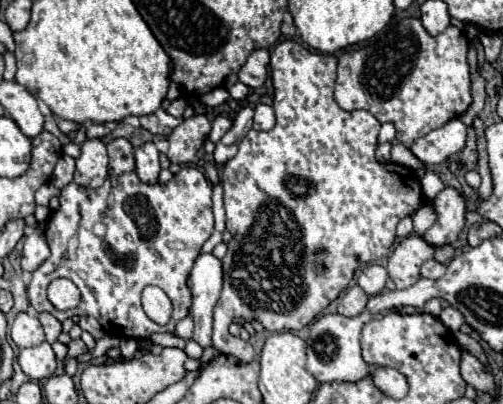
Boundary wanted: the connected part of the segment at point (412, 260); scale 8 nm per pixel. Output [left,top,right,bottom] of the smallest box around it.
[387,234,435,290]

